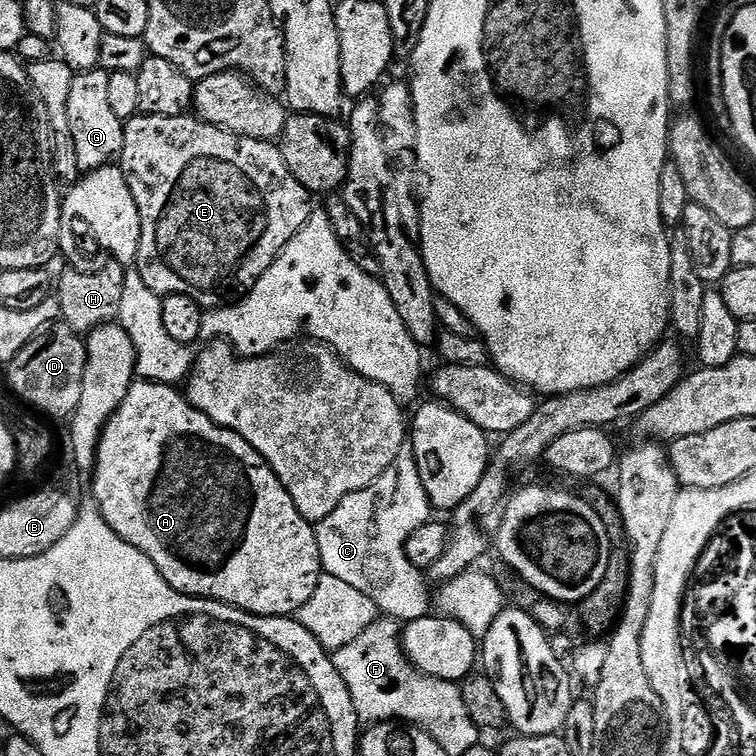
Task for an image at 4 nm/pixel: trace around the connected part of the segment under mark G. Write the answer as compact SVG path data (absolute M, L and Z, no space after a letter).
M97 66L80 70L72 77L70 102L66 102L66 118L74 142L76 166L81 173L105 168L119 157L124 145L125 121L113 113L109 103L110 75Z

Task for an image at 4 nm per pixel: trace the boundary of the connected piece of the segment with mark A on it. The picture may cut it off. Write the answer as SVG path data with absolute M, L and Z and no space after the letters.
M137 379L126 394L126 398L118 410L108 419L108 425L100 439L100 445L96 451L96 466L90 473L92 479L92 496L100 517L130 546L142 550L154 566L158 566L158 574L166 578L166 582L174 590L178 590L187 596L197 596L200 600L217 600L228 604L232 608L240 608L243 612L249 612L255 616L291 616L295 617L300 608L310 601L315 587L322 573L320 555L318 554L318 538L313 521L302 518L298 514L298 506L294 506L294 498L282 486L278 474L274 474L272 467L264 461L262 454L246 442L238 434L218 426L202 410L198 410L188 401L183 391L177 390L171 384L153 384L151 380Z

